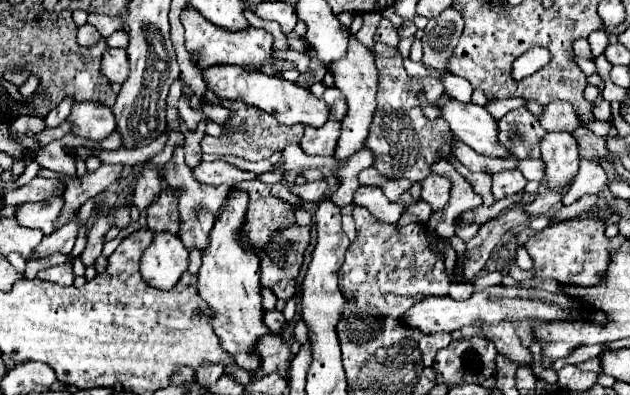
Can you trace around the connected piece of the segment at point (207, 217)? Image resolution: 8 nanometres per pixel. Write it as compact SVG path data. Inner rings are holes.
M176 150L174 158L170 162L166 162L166 176L164 180L168 182L170 188L178 188L178 212L180 212L180 238L186 244L188 250L192 248L206 248L208 242L208 232L214 226L216 214L220 210L220 206L224 204L226 192L228 192L228 184L222 186L208 186L208 184L200 184L194 178L192 168L188 168L184 164L184 152Z

